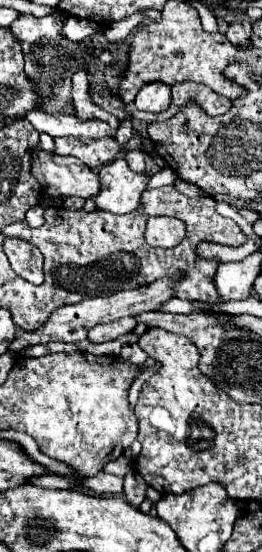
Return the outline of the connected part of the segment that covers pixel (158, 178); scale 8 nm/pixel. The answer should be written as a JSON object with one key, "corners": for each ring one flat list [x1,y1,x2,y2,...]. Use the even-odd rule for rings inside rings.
{"corners":[[165,167,157,174,149,177,149,186,159,188,165,185,173,185,176,178,177,174,171,168]]}

